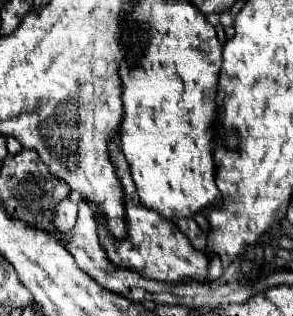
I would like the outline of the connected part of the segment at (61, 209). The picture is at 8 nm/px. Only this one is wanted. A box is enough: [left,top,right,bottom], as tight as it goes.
[54,197,78,233]

